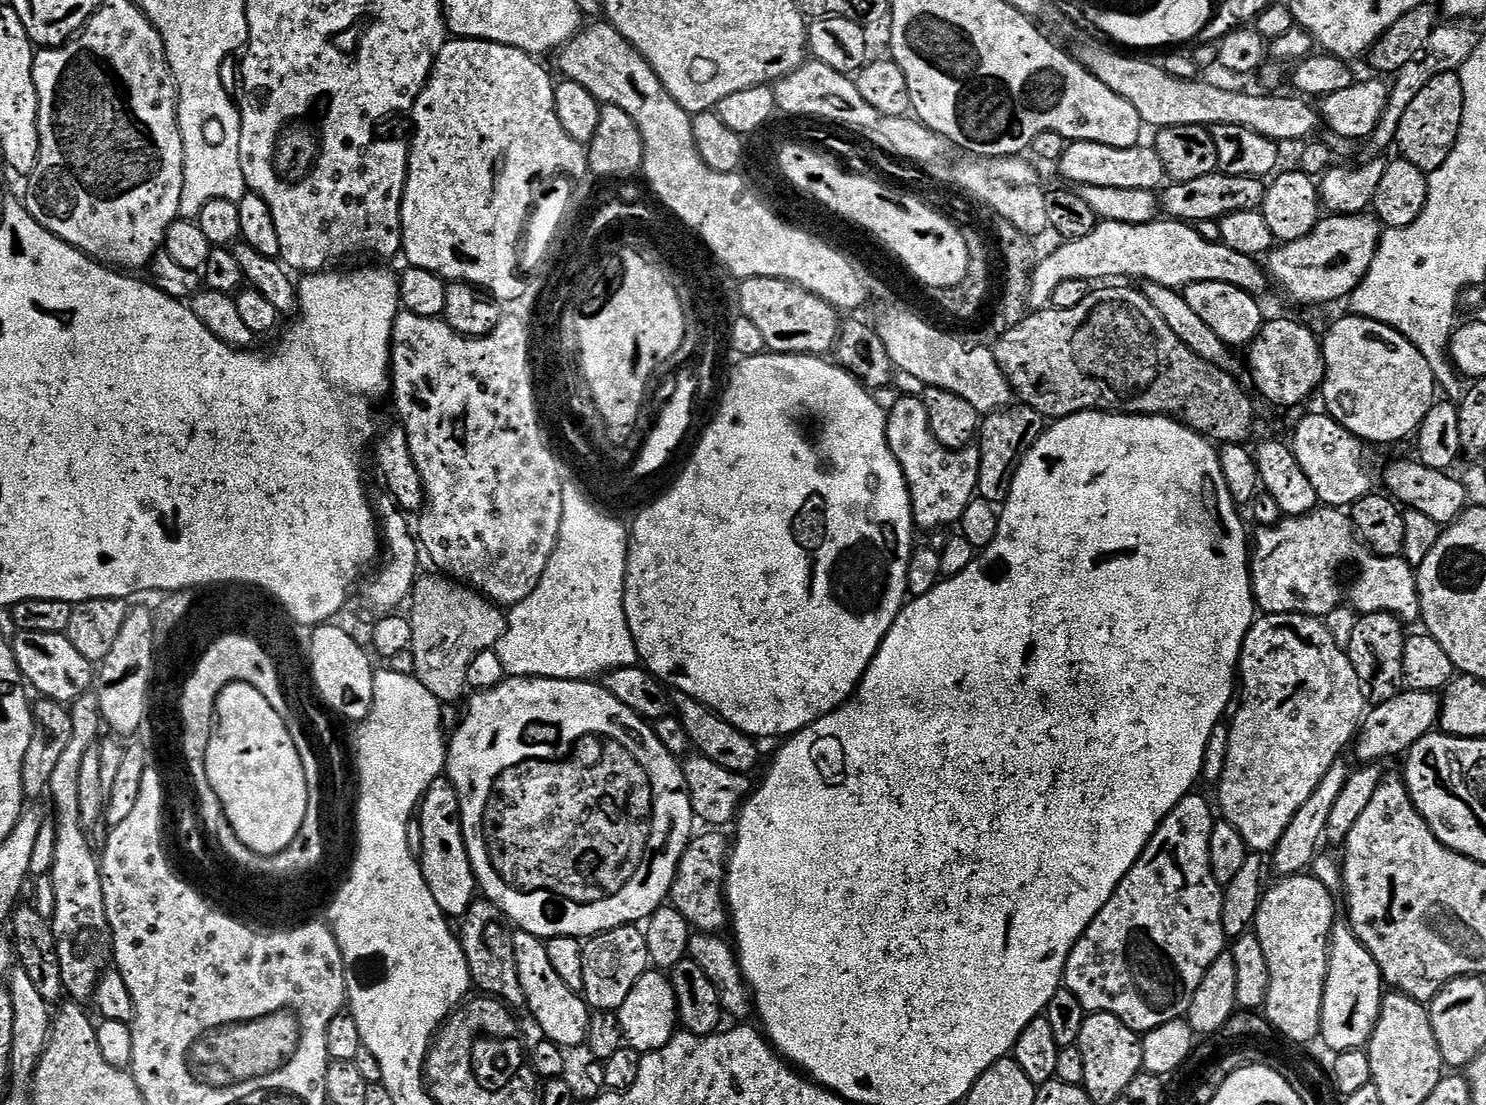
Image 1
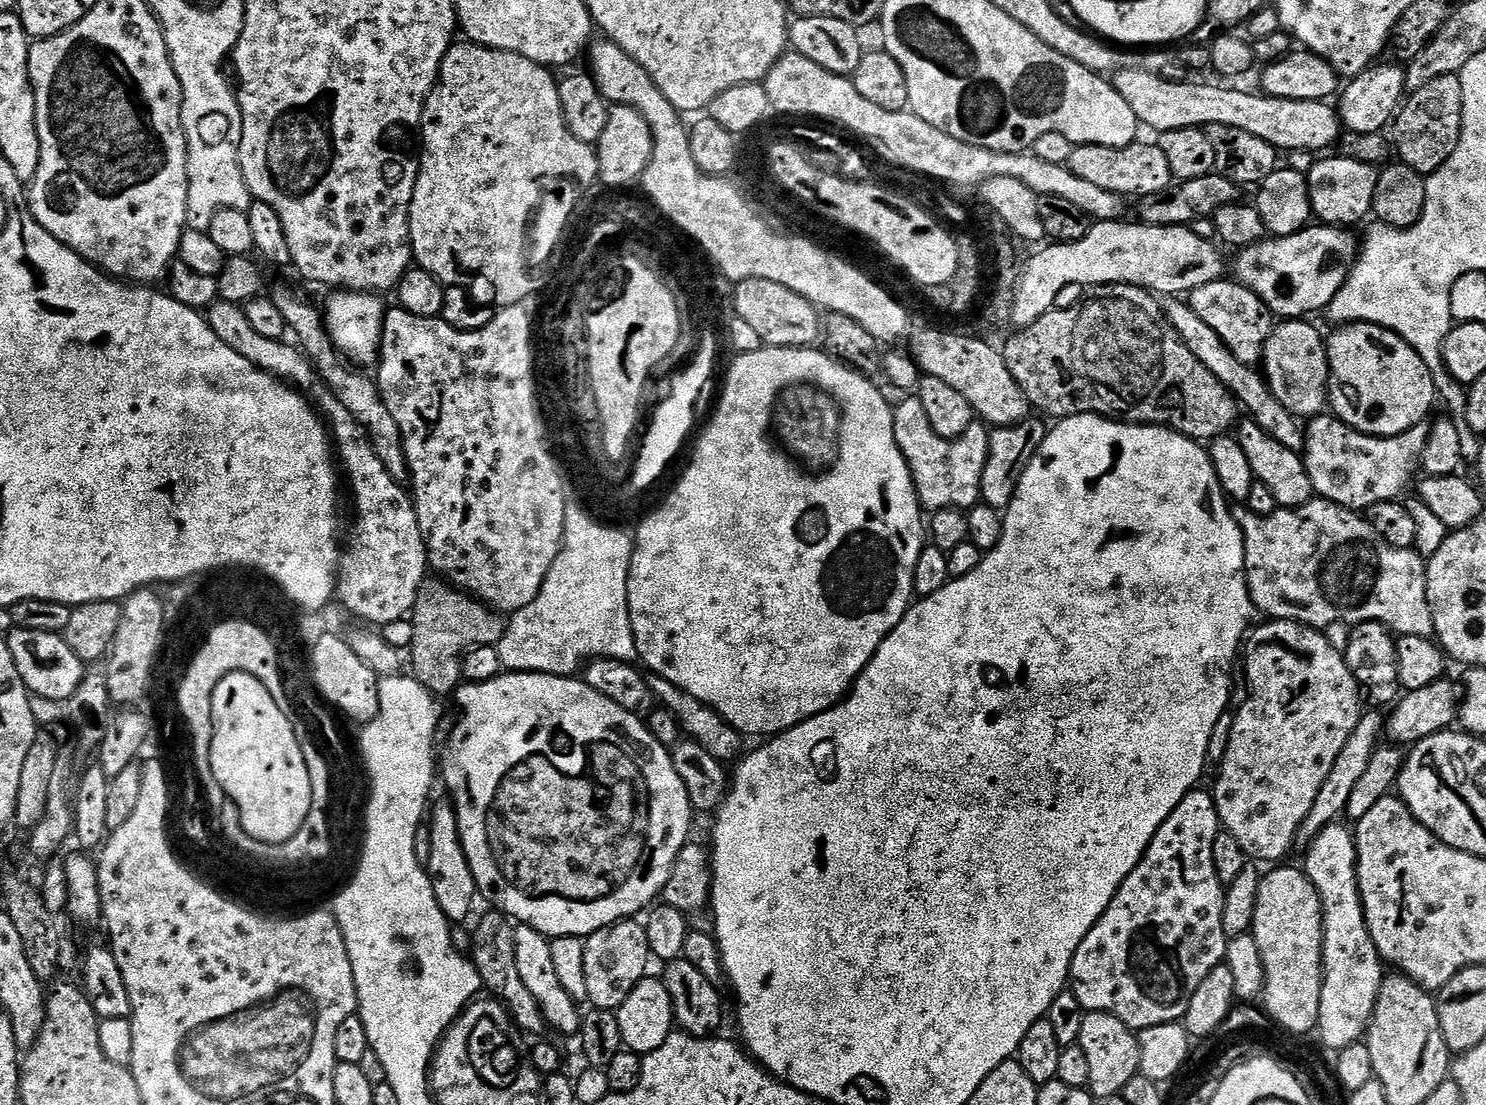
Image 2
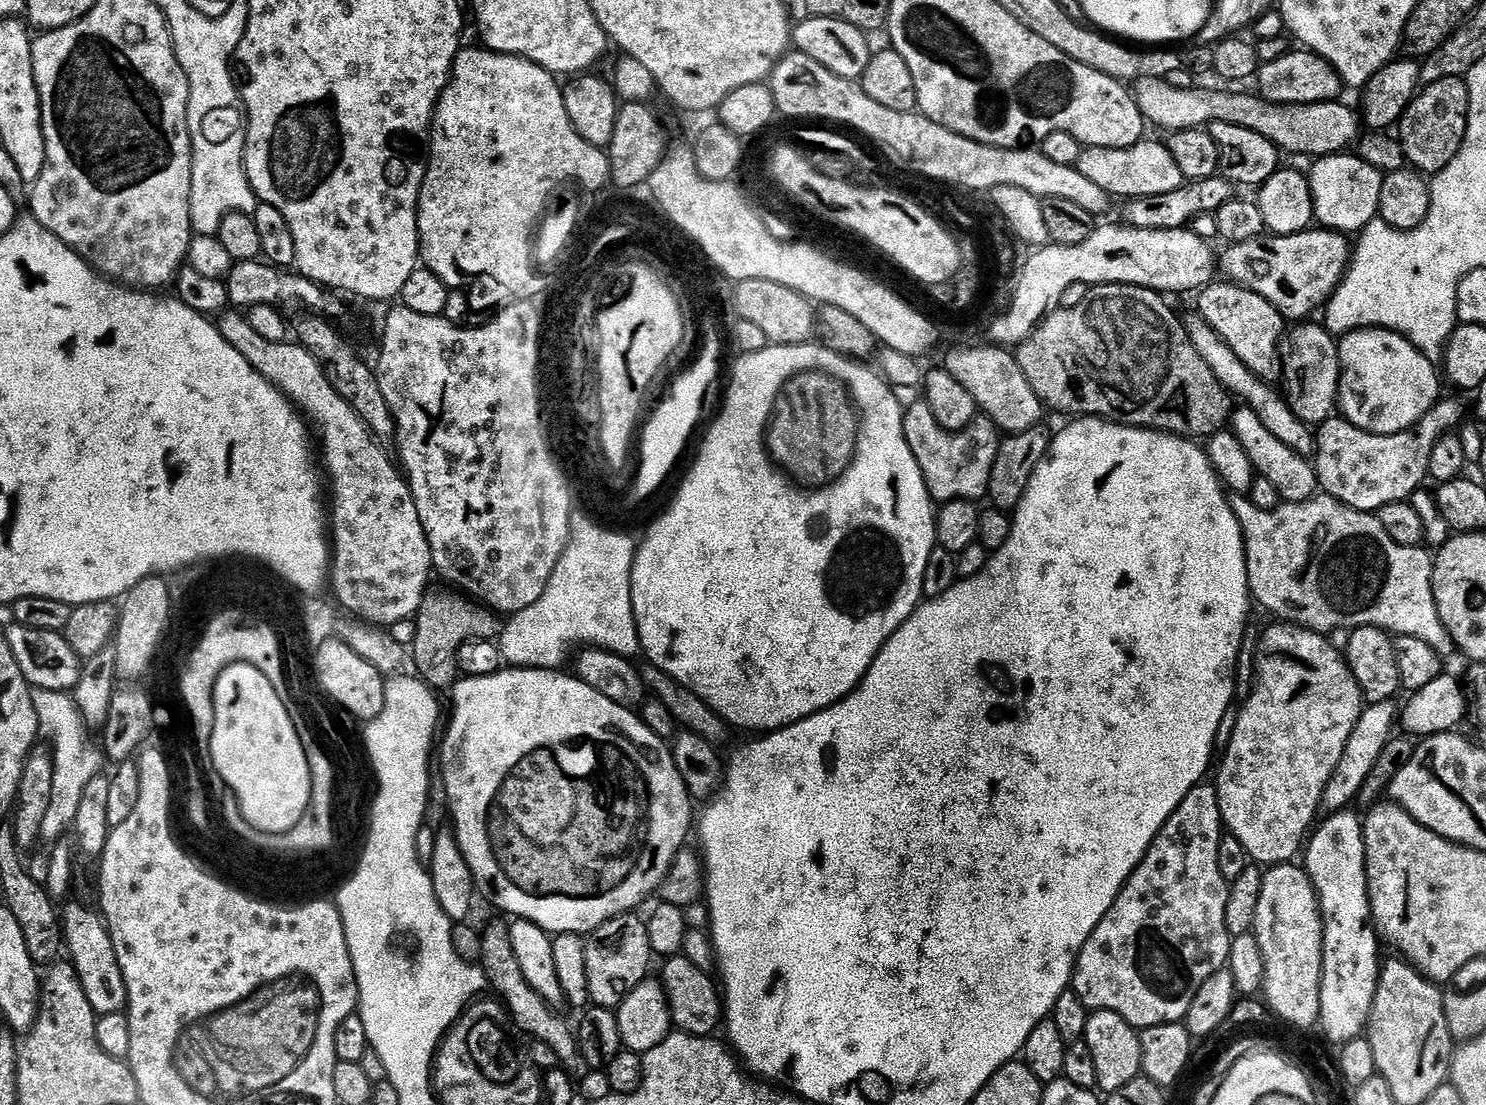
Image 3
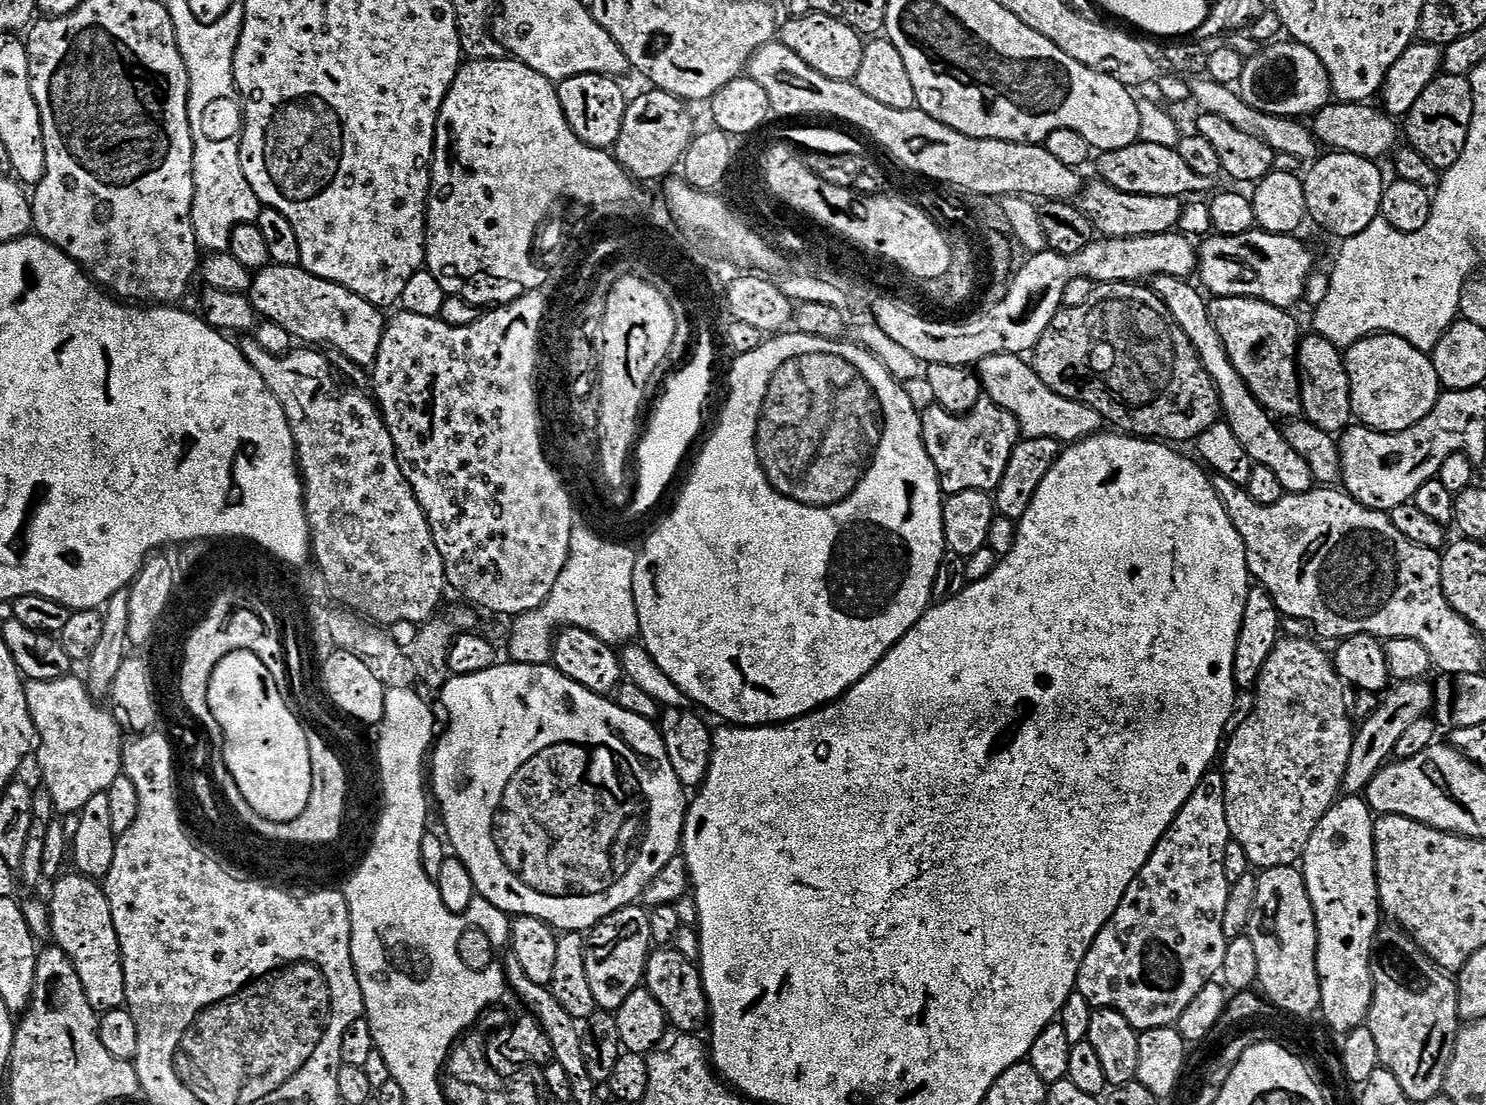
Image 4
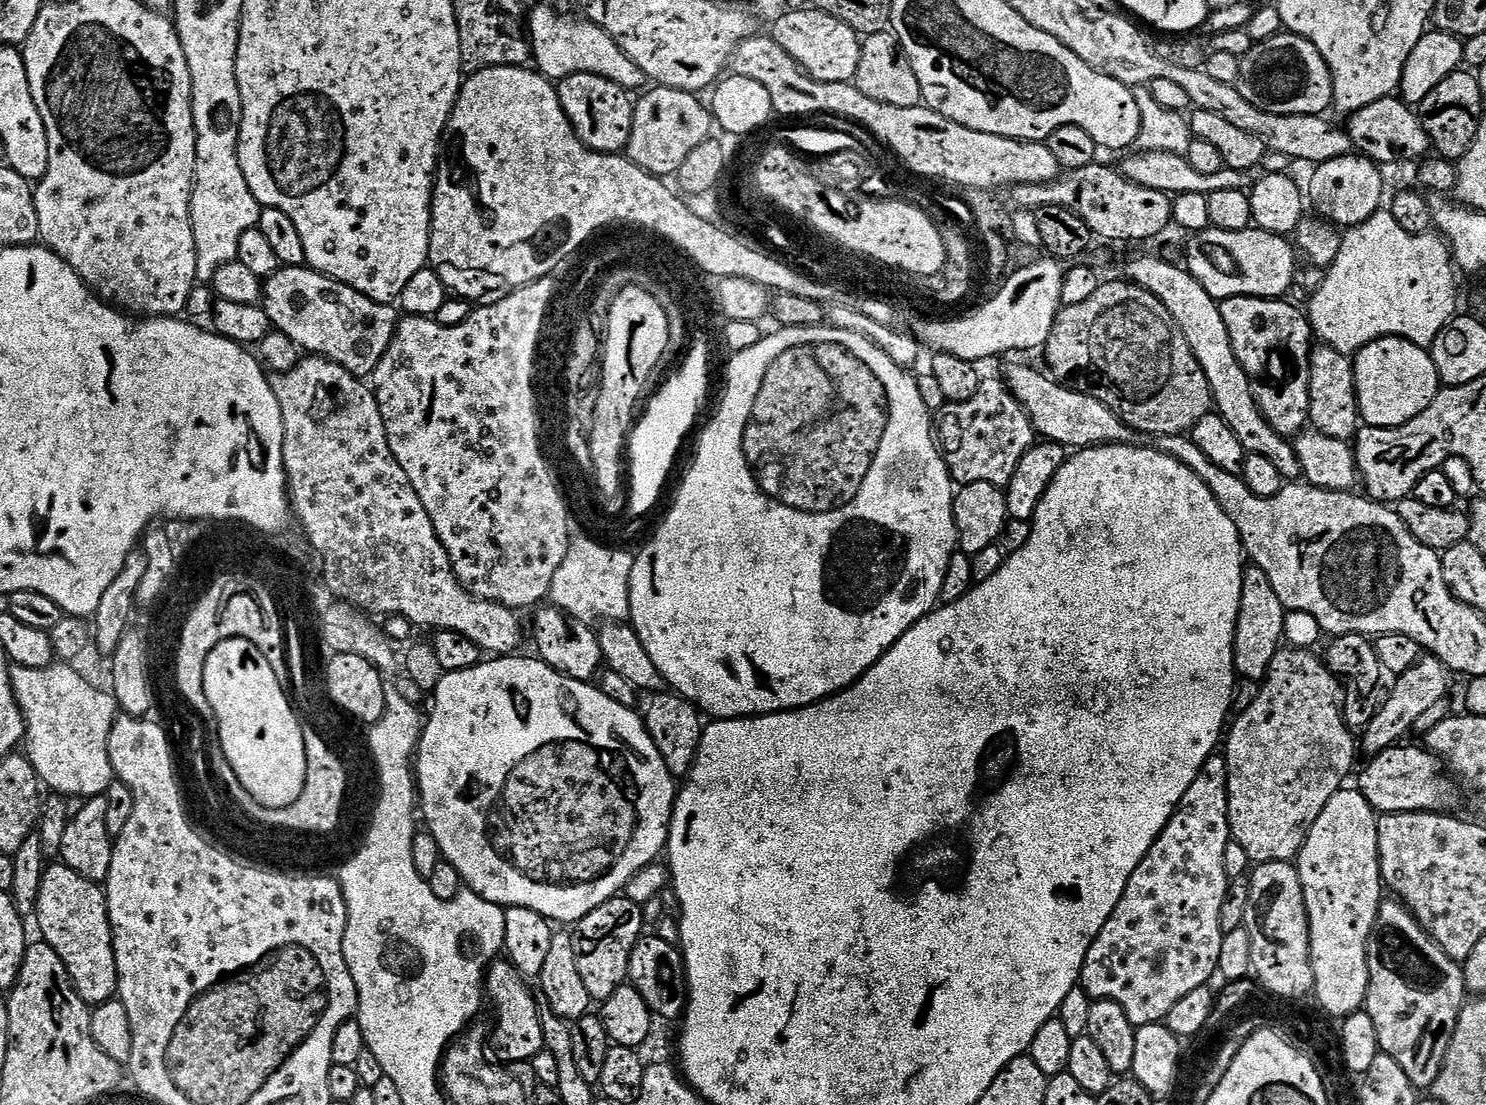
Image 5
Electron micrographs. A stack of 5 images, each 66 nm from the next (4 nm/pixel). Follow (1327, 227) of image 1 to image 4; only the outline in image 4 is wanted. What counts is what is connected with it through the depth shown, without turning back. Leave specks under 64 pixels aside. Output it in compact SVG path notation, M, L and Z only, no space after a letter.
M1259 230L1233 236L1209 235L1198 248L1199 283L1209 293L1212 291L1213 297L1249 296L1279 308L1295 309L1295 304L1304 296L1304 287L1312 272L1312 252L1296 239L1300 238Z

